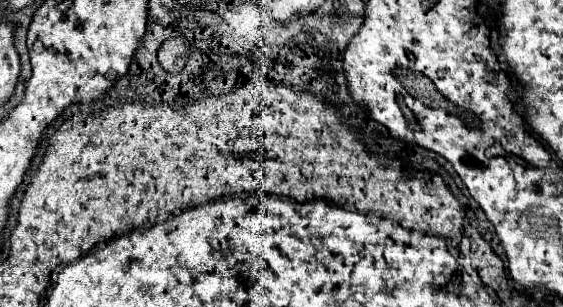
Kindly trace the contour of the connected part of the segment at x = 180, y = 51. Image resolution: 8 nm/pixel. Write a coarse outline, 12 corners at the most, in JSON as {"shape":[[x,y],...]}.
{"shape":[[183,37],[169,39],[159,49],[167,73],[185,67],[189,47]]}

